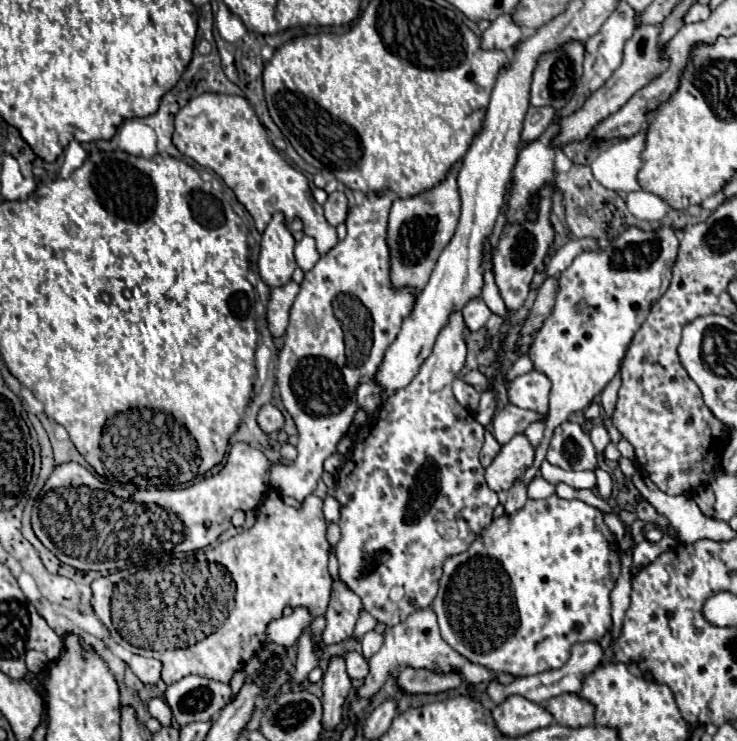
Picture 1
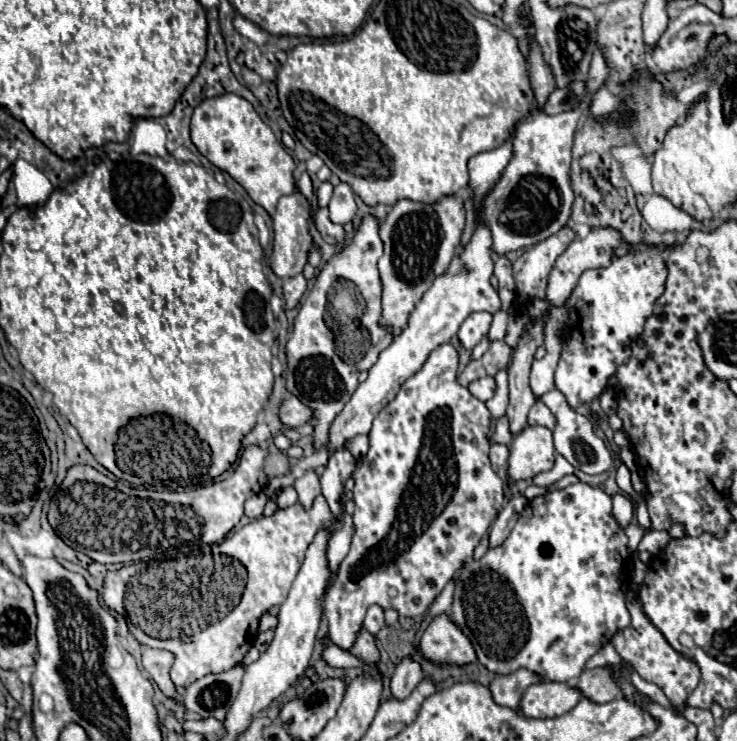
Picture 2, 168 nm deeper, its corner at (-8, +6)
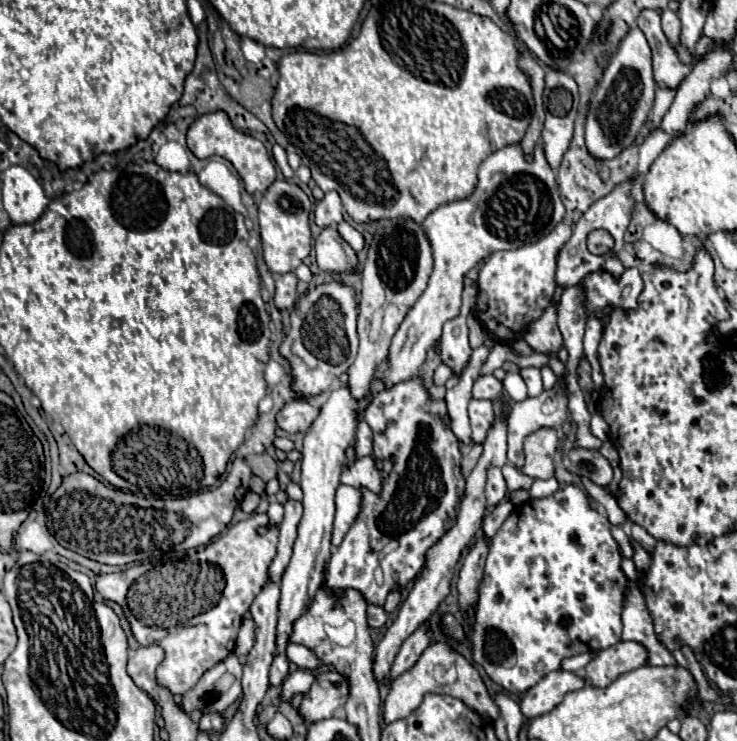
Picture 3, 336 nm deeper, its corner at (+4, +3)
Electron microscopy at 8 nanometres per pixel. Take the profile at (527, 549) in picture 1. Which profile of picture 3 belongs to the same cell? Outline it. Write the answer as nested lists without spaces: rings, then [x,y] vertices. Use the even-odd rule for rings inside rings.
[[[566,486],[566,488],[554,492],[548,498],[526,500],[524,504],[518,504],[514,508],[514,512],[506,518],[506,522],[500,526],[500,530],[492,538],[492,546],[490,546],[486,568],[484,568],[484,578],[480,582],[478,602],[474,604],[474,610],[472,610],[474,620],[466,626],[466,642],[468,642],[468,650],[472,654],[474,664],[478,664],[506,692],[526,692],[548,672],[560,670],[560,664],[562,664],[564,658],[570,658],[570,656],[576,656],[576,654],[582,654],[582,652],[604,650],[604,648],[620,642],[620,634],[622,634],[620,614],[622,614],[622,608],[624,608],[622,604],[624,604],[624,592],[626,592],[626,584],[628,584],[628,578],[624,576],[624,572],[620,568],[620,560],[622,560],[620,546],[610,534],[610,522],[608,522],[606,516],[602,516],[600,512],[596,512],[590,506],[590,500],[588,500],[588,494],[584,492],[584,488]]]

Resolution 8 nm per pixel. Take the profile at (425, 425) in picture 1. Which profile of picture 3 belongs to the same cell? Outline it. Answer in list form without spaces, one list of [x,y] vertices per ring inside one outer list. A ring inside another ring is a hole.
[[[420,376],[382,390],[376,398],[372,398],[370,406],[366,408],[364,420],[374,434],[372,456],[376,458],[376,466],[382,468],[386,460],[394,460],[394,466],[386,476],[380,494],[368,488],[360,488],[360,514],[344,536],[342,544],[332,550],[324,588],[338,594],[344,594],[352,588],[358,590],[368,604],[384,606],[390,592],[404,592],[408,582],[420,576],[420,572],[424,570],[426,552],[440,540],[440,536],[444,536],[444,532],[456,520],[456,510],[460,506],[460,500],[464,498],[466,476],[460,468],[460,440],[456,440],[454,432],[448,428],[448,412],[444,408],[444,400],[432,400]],[[392,540],[396,540],[398,546],[394,550],[386,550]]]

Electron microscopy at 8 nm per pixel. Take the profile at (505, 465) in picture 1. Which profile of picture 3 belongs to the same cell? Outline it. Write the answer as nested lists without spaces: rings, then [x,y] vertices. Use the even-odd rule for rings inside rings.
[[[540,428],[526,436],[524,440],[524,472],[530,478],[552,478],[554,476],[554,460],[558,458],[558,434],[552,428]]]

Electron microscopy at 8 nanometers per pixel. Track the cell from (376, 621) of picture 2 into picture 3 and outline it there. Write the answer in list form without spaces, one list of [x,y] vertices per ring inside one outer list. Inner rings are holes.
[[[370,604],[366,612],[368,612],[368,626],[370,628],[382,628],[386,624],[386,620],[388,620],[384,608],[380,608],[380,606],[372,606]]]

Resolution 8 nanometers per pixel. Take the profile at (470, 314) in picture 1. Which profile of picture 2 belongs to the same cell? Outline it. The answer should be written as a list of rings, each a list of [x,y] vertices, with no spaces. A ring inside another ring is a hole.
[[[472,313],[464,319],[464,323],[460,325],[458,329],[458,341],[464,349],[474,349],[480,339],[488,333],[490,329],[490,323],[492,323],[492,315],[490,313]]]

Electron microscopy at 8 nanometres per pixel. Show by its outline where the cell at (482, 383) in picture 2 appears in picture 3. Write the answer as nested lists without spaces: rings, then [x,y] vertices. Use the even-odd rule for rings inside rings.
[[[492,374],[478,376],[478,380],[472,386],[472,398],[486,398],[494,400],[502,396],[502,382],[496,380]]]

